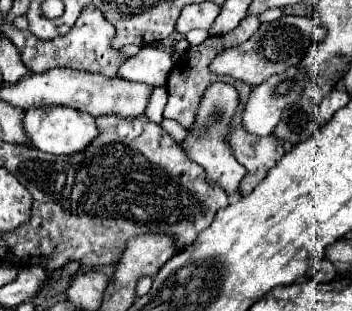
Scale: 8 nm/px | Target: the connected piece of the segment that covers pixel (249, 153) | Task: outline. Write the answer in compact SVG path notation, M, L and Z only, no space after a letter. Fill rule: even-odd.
M236 112L234 122L230 124L230 144L234 150L234 156L238 162L246 168L246 176L240 182L238 194L248 196L248 192L254 190L254 186L266 176L266 172L274 166L274 162L280 160L284 154L282 140L276 136L256 136L248 134L240 122L240 114Z

